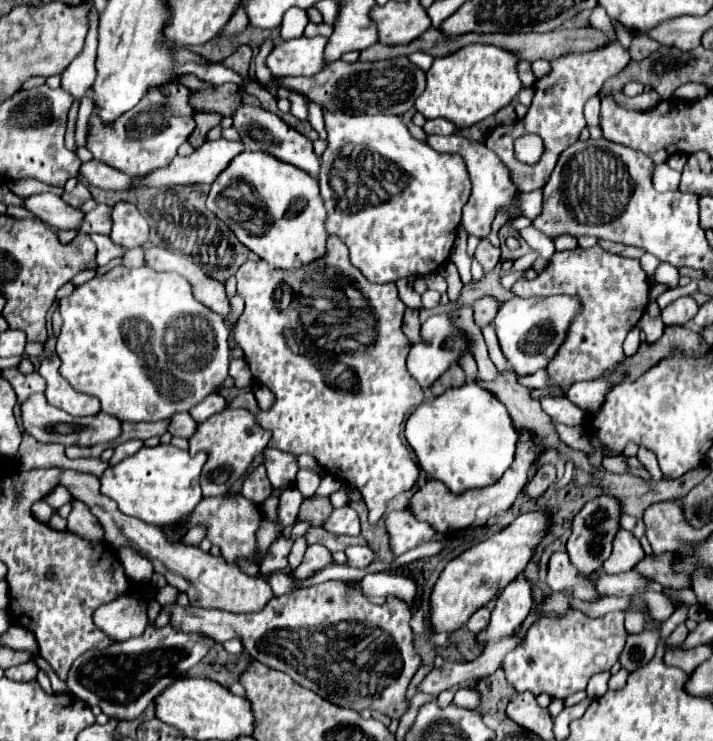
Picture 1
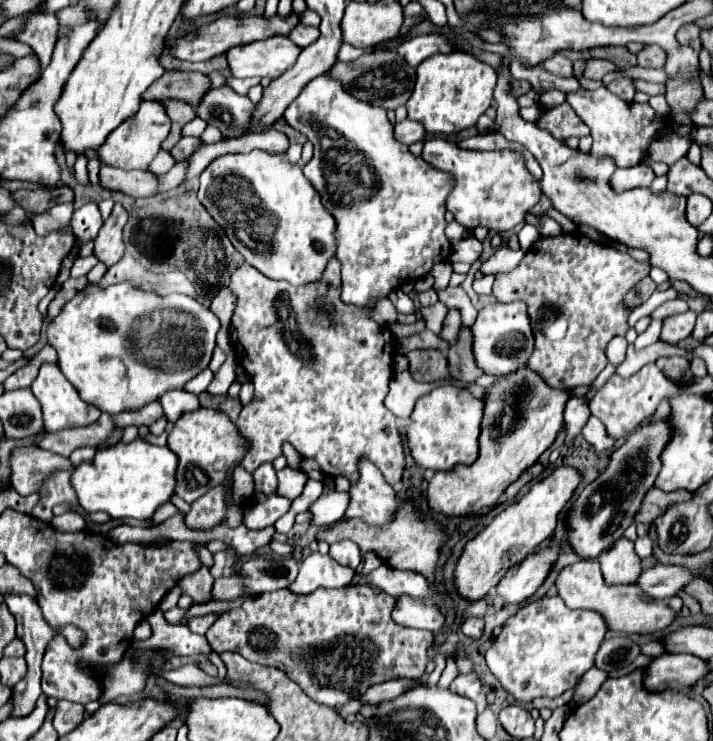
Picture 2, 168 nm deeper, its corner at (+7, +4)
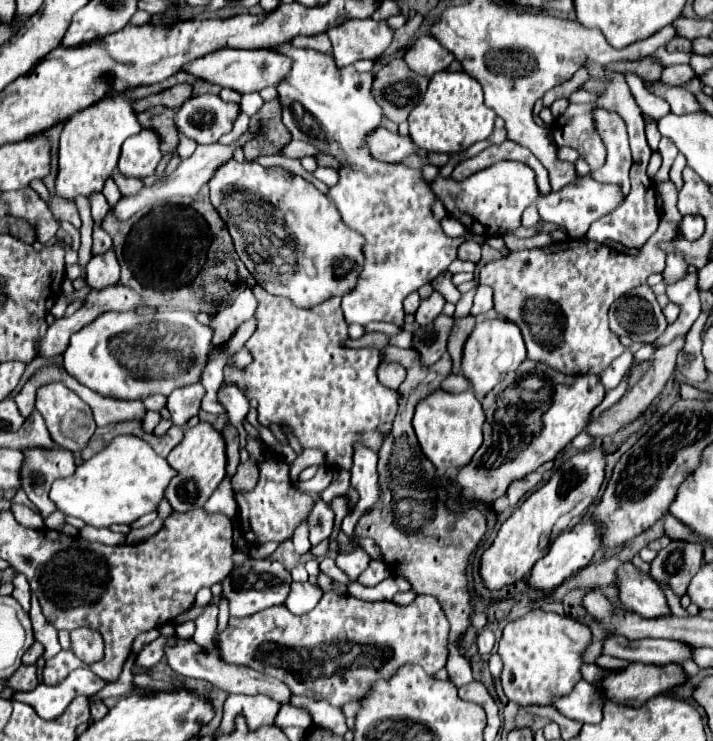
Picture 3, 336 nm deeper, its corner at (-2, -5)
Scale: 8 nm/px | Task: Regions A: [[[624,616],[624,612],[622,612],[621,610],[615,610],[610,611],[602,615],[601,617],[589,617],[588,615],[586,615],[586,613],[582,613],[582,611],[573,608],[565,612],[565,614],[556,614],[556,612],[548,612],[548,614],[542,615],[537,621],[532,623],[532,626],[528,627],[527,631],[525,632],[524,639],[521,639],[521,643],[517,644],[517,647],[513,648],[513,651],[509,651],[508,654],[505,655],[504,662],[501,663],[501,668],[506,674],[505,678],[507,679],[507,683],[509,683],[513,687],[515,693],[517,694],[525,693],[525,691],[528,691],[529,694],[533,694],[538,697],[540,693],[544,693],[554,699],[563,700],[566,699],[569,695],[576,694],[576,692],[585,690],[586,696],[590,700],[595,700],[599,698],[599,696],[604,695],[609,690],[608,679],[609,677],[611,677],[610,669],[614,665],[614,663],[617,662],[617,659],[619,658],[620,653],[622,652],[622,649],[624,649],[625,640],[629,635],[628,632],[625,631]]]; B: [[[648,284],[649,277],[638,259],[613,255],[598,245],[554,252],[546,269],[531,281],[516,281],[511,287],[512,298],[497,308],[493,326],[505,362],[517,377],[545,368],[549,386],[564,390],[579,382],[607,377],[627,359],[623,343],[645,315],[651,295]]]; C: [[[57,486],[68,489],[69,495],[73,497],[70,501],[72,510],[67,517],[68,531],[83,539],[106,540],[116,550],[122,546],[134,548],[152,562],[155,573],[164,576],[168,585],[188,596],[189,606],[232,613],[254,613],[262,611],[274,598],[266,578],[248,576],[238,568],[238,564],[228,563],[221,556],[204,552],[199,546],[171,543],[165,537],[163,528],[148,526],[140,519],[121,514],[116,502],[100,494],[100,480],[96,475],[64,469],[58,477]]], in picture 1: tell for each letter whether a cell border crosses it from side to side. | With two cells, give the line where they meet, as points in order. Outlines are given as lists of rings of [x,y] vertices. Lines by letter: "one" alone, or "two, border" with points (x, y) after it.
A: two, border (609, 672), (607, 670), (596, 672), (587, 681), (585, 690)
B: two, border (513, 296), (568, 294), (578, 300), (580, 309), (569, 323), (563, 340), (545, 368)
C: two, border (73, 498), (81, 500), (88, 507), (91, 514), (102, 527), (104, 539)

